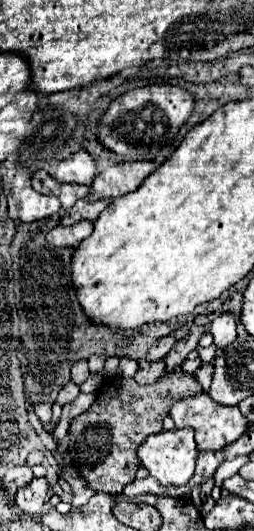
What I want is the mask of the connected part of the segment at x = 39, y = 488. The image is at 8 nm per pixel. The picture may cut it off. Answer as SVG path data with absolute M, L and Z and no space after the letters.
M34 479L28 487L22 487L16 493L16 505L24 513L40 515L44 505L46 505L46 495L48 495L48 481L46 479Z

